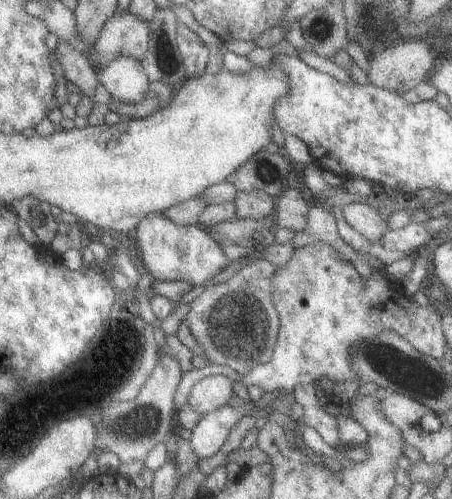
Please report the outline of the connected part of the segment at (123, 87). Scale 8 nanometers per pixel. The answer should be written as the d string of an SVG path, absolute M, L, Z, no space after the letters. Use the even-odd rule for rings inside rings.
M125 55L116 56L111 62L96 69L100 85L115 100L141 102L150 82L142 64Z

